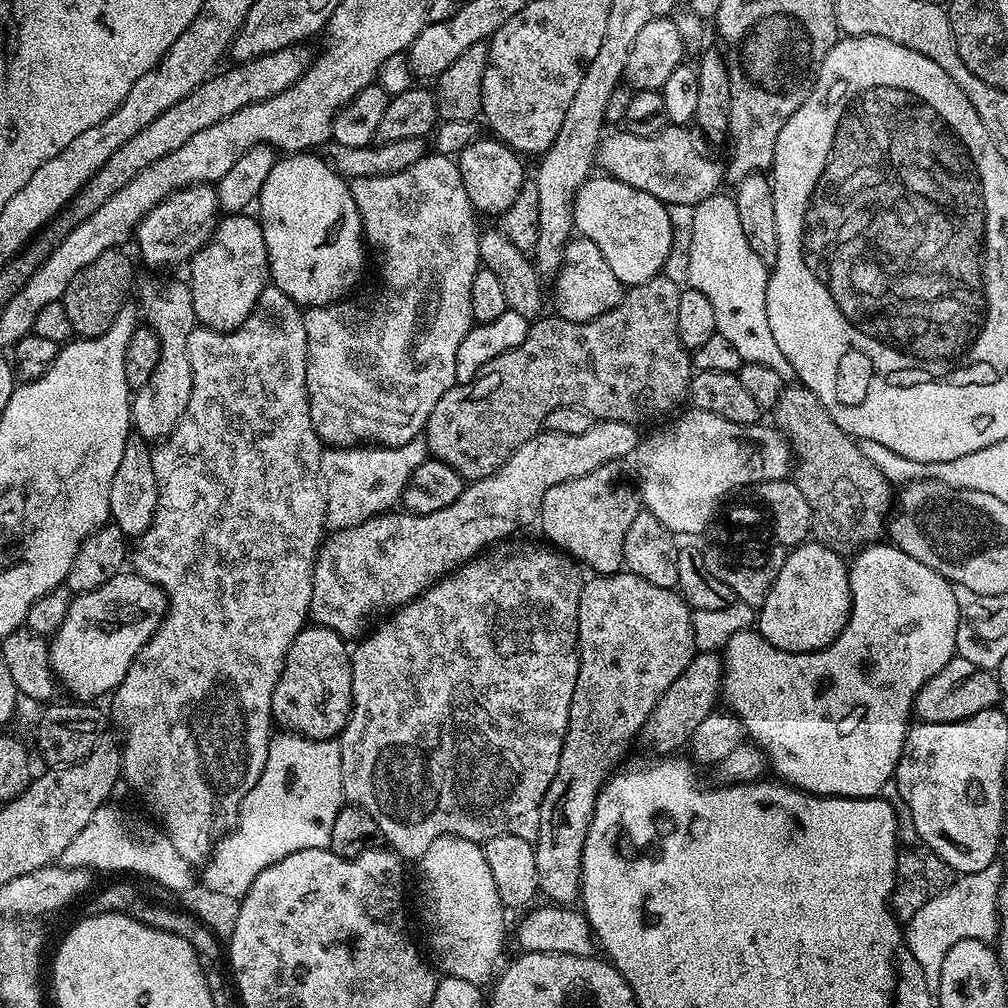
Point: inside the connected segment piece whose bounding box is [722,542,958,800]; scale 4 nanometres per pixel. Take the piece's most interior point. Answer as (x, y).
(834, 722)

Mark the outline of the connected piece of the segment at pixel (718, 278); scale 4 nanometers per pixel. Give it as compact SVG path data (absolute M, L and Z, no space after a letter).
M717 192L696 204L691 212L686 256L687 283L710 299L717 335L733 343L743 363L768 366L785 382L793 381L796 369L779 349L766 315L770 270L751 249L743 233L735 199L731 195Z

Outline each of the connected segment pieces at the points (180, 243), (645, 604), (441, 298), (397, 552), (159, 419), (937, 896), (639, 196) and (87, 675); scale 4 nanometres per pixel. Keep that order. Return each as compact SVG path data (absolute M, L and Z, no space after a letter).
M191 184L189 188L170 194L162 202L158 202L158 206L154 206L154 210L150 210L150 214L146 214L146 218L142 218L142 222L136 227L134 241L140 247L141 258L148 264L180 264L183 260L184 263L191 261L198 249L212 239L220 215L220 203L212 184Z
M627 570L614 572L610 576L596 574L591 578L593 580L585 579L581 583L578 598L580 679L570 702L570 718L562 754L558 758L558 770L554 774L554 782L550 782L550 790L546 790L540 803L540 833L534 841L539 895L556 906L577 903L582 850L592 825L596 799L605 780L619 765L616 763L623 758L632 739L641 735L646 718L650 710L654 710L658 698L670 690L674 678L690 666L698 651L692 629L693 609L688 607L679 591L654 586L654 582L646 582L646 578L638 578L638 574Z
M425 154L414 166L402 170L398 174L386 174L374 178L358 178L351 181L352 197L358 206L358 214L362 218L364 238L369 245L376 247L380 255L380 289L364 296L361 300L345 298L335 304L327 304L321 308L309 308L304 312L306 326L306 342L308 343L308 369L306 370L306 386L308 387L308 401L310 402L310 418L314 422L314 430L325 445L337 448L350 448L371 442L373 445L398 447L412 439L419 437L424 431L426 422L430 418L430 410L438 406L438 398L446 394L456 385L454 374L454 358L458 358L458 346L462 338L474 323L470 310L470 286L474 282L474 274L482 266L480 263L480 233L476 228L478 213L472 207L470 198L466 194L466 186L462 186L460 165L451 156L439 154Z
M596 420L590 426L590 430L585 430L583 434L554 434L547 430L537 432L534 438L530 438L522 446L518 446L518 450L514 450L514 454L510 454L510 458L505 462L493 476L487 476L481 480L473 480L465 487L462 494L458 494L458 498L454 502L450 502L450 506L446 506L442 510L434 510L434 514L416 515L415 512L407 510L389 510L380 513L370 519L362 522L360 525L350 526L340 531L333 531L330 538L325 539L321 543L320 550L316 554L316 569L312 572L312 610L310 620L312 624L321 624L323 628L329 628L345 638L351 636L359 637L365 631L367 626L367 616L372 616L375 612L380 612L383 608L389 610L399 609L401 606L408 604L411 600L423 594L427 588L432 587L445 576L457 571L461 566L468 564L477 559L481 555L483 548L488 548L491 544L496 544L499 540L504 540L507 536L515 534L519 528L524 528L527 524L535 525L537 523L540 507L542 506L542 498L546 498L546 490L550 490L554 486L558 486L562 482L570 482L574 478L582 478L582 474L590 474L590 470L598 470L598 466L609 464L615 460L621 462L627 461L637 451L638 445L642 439L637 425L627 424L626 422L614 422L613 420Z
M184 283L168 284L158 289L148 300L146 324L158 338L160 357L158 366L154 366L154 374L150 374L150 382L135 389L132 398L132 427L135 435L141 436L143 440L159 442L176 429L192 393L194 356L188 350L188 339L198 327L198 321L194 314L191 287Z
M1001 863L986 866L982 871L959 875L949 890L935 893L905 925L905 940L915 961L922 968L928 988L935 989L940 984L943 959L950 947L962 940L978 940L984 943L999 935L997 896L1002 878L1006 874Z
M607 174L593 175L583 186L578 190L578 194L572 203L572 223L575 231L581 237L590 242L594 242L594 246L598 246L598 250L602 250L602 258L606 258L606 263L610 266L610 270L614 270L614 275L618 277L620 283L625 286L634 284L647 284L650 278L661 275L665 271L664 263L668 260L668 255L672 252L672 216L669 205L662 203L658 198L654 198L650 194L646 194L642 190L634 190L634 186L626 186L626 182L615 180L613 176Z
M135 570L120 572L110 582L98 586L98 590L81 592L75 597L55 636L51 637L48 656L52 660L52 670L57 681L64 684L73 692L75 699L80 702L92 702L95 696L107 697L115 692L117 686L126 678L134 658L150 642L150 638L158 630L168 612L166 594L154 582L139 576Z

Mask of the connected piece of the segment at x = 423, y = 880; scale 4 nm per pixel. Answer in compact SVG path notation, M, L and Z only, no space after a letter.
M440 836L416 867L420 918L431 961L443 975L485 985L504 944L507 913L483 847L477 841Z

